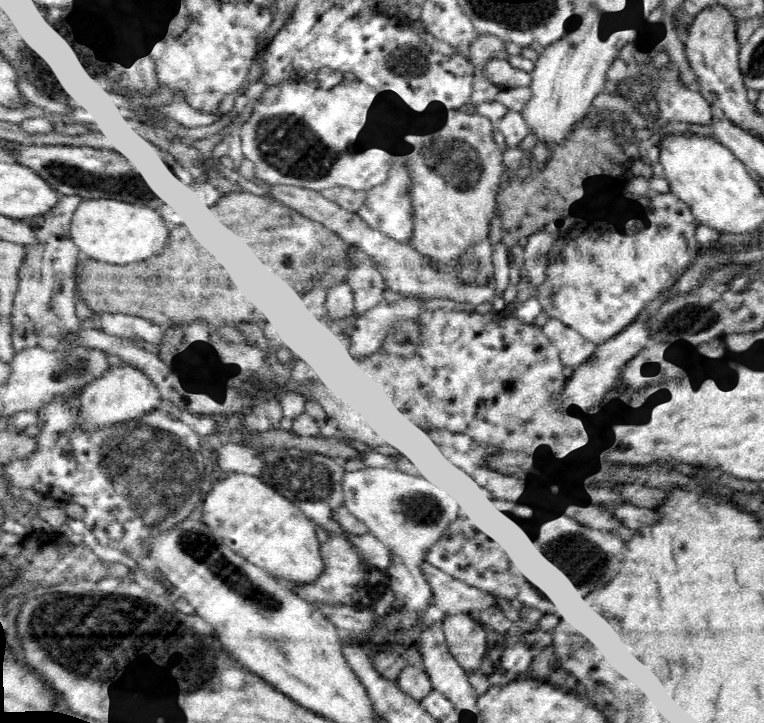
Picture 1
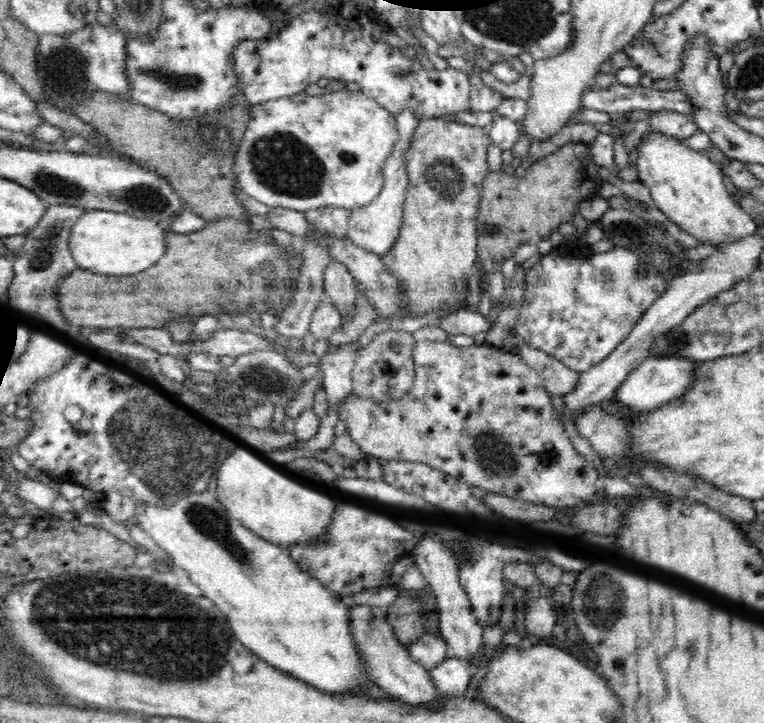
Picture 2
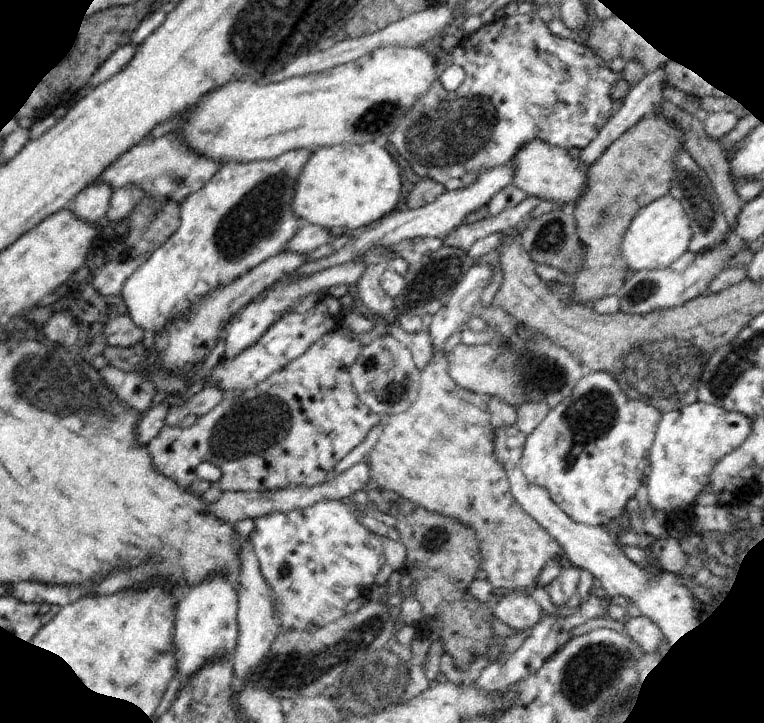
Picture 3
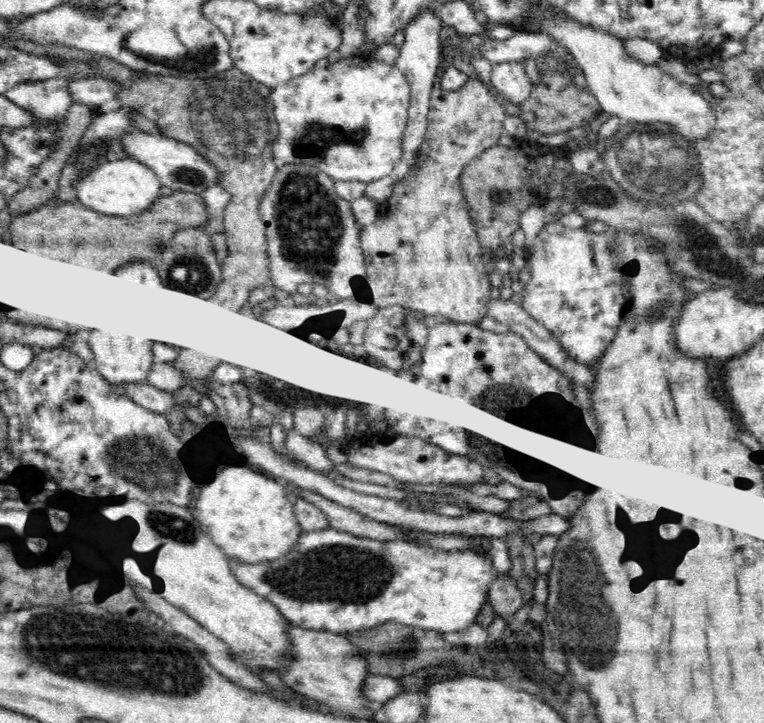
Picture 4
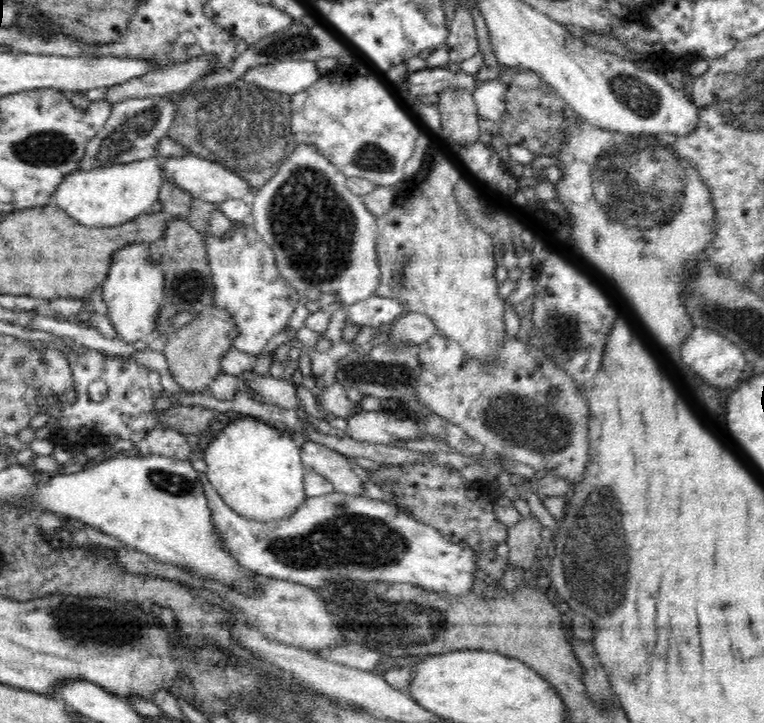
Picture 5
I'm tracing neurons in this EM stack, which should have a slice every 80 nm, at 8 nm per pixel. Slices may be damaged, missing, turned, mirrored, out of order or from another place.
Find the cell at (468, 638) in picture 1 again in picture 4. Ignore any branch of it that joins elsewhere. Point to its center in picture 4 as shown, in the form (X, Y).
(331, 582)

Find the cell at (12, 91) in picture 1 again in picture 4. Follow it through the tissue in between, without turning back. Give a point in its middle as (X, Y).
(50, 99)

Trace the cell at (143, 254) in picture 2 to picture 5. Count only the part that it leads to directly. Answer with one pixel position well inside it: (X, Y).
(103, 197)

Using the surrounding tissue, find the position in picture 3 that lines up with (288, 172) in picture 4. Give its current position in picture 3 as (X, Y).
(580, 382)

